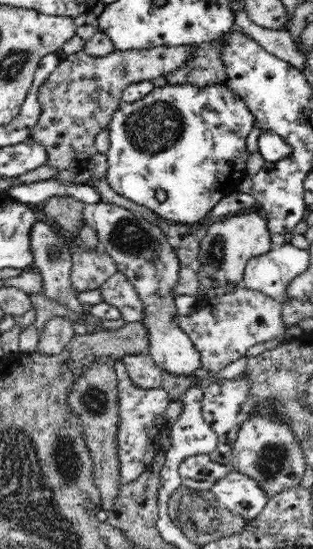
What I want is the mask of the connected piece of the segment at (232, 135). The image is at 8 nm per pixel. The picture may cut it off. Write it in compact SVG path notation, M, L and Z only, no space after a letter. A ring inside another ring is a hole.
M225 83L207 87L169 84L154 87L143 99L122 102L111 119L108 125L110 148L106 153L108 184L115 193L157 213L163 220L193 227L223 197L237 191L248 174L246 157L258 124L245 100L232 93ZM156 189L167 193L164 202L155 198Z

